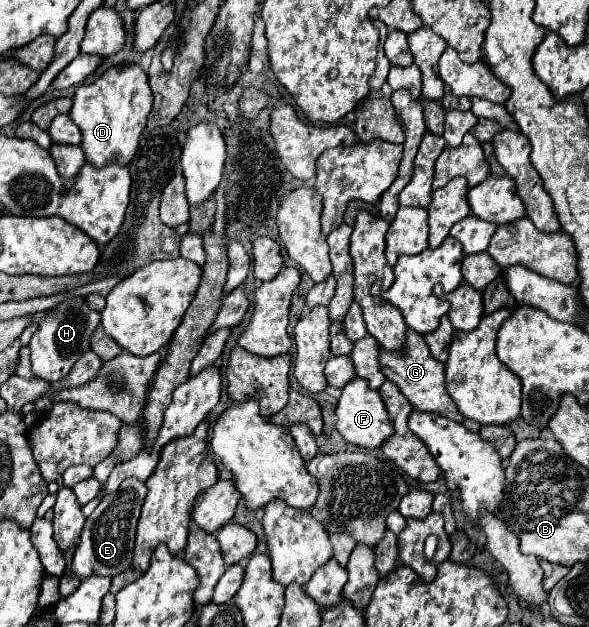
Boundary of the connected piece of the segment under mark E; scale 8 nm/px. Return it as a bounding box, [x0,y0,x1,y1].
[70,477,146,581]

